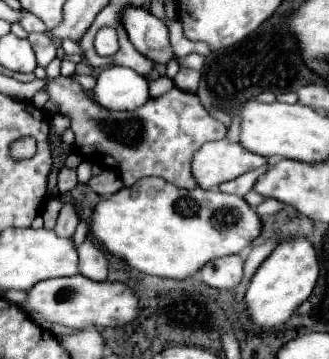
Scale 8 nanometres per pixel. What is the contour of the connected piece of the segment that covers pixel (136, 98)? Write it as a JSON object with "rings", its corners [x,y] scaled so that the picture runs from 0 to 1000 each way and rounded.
{"rings":[[[337,184],[295,212],[277,262],[325,306],[410,306],[453,273],[447,217],[422,212],[404,189]]]}

